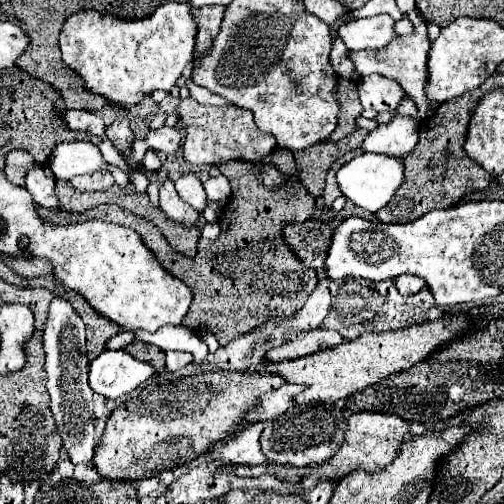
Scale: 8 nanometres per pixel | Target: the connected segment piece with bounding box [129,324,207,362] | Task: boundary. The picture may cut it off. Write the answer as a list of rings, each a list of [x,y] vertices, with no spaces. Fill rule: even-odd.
[[[183,324],[167,326],[155,334],[149,334],[142,329],[132,329],[129,332],[135,335],[137,340],[155,344],[161,350],[187,350],[193,354],[193,362],[201,362],[207,356],[207,346],[203,344],[203,340]]]

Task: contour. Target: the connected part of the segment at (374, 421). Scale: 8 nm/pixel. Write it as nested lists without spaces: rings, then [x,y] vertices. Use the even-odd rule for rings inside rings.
[[[380,412],[353,414],[347,420],[343,444],[337,450],[337,454],[333,458],[329,458],[325,464],[317,466],[309,474],[309,488],[313,488],[319,480],[325,480],[325,478],[339,480],[345,474],[353,472],[353,470],[359,470],[359,468],[363,468],[363,470],[379,470],[379,468],[385,468],[389,464],[389,460],[397,456],[399,444],[405,438],[409,438],[409,422],[399,420],[397,416],[381,414]]]

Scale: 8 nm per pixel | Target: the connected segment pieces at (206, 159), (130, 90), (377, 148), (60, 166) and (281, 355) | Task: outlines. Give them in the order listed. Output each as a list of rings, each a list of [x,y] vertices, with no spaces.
[[[187,96],[181,100],[181,104],[177,106],[177,114],[181,116],[181,124],[185,126],[185,142],[183,142],[183,156],[189,164],[201,166],[201,164],[217,164],[217,162],[227,162],[227,160],[247,160],[253,164],[263,164],[263,158],[267,154],[271,154],[277,146],[273,136],[267,136],[263,132],[259,132],[253,126],[253,114],[249,110],[237,108],[237,106],[201,106],[193,96]]]
[[[167,2],[161,6],[161,10],[155,10],[153,16],[135,22],[123,22],[91,10],[73,14],[63,26],[59,47],[63,54],[63,62],[69,64],[69,68],[75,70],[85,80],[85,86],[89,90],[101,94],[115,106],[127,108],[137,104],[143,96],[151,94],[153,90],[169,92],[175,86],[175,82],[183,74],[183,68],[193,60],[195,36],[197,36],[197,24],[191,14],[191,4]]]
[[[393,118],[389,124],[377,126],[363,142],[363,150],[387,154],[391,158],[407,156],[417,144],[417,120]]]
[[[91,142],[59,144],[53,150],[49,164],[51,164],[51,170],[57,180],[69,180],[71,176],[95,172],[95,170],[107,166],[99,148]]]
[[[317,328],[317,330],[309,330],[309,332],[299,332],[293,340],[285,342],[283,346],[269,350],[265,354],[265,358],[269,362],[293,360],[293,358],[307,356],[307,354],[313,354],[313,352],[319,352],[319,350],[325,350],[325,348],[333,348],[341,342],[343,342],[343,338],[341,338],[339,332]]]

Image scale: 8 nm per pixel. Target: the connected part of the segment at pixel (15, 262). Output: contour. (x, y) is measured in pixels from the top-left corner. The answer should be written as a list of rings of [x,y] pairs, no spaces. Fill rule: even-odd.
[[[3,256],[1,258],[15,274],[19,274],[21,278],[35,278],[35,276],[47,276],[51,272],[51,264],[47,264],[47,260],[19,260],[19,258],[11,258],[11,256]]]

